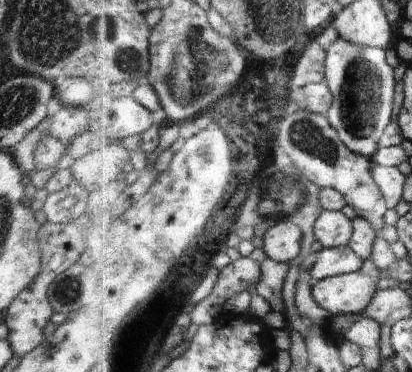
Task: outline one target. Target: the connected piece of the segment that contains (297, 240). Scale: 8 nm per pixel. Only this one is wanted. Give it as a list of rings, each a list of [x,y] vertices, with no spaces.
[[[276,219],[275,225],[268,229],[263,239],[265,240],[264,249],[267,256],[275,261],[290,263],[292,259],[296,259],[303,253],[304,233],[295,222]]]

